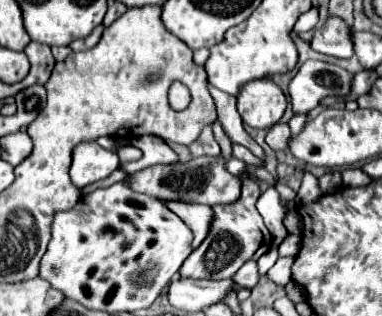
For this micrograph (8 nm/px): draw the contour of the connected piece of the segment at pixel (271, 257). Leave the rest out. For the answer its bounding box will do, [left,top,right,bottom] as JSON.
[257,247,277,275]

